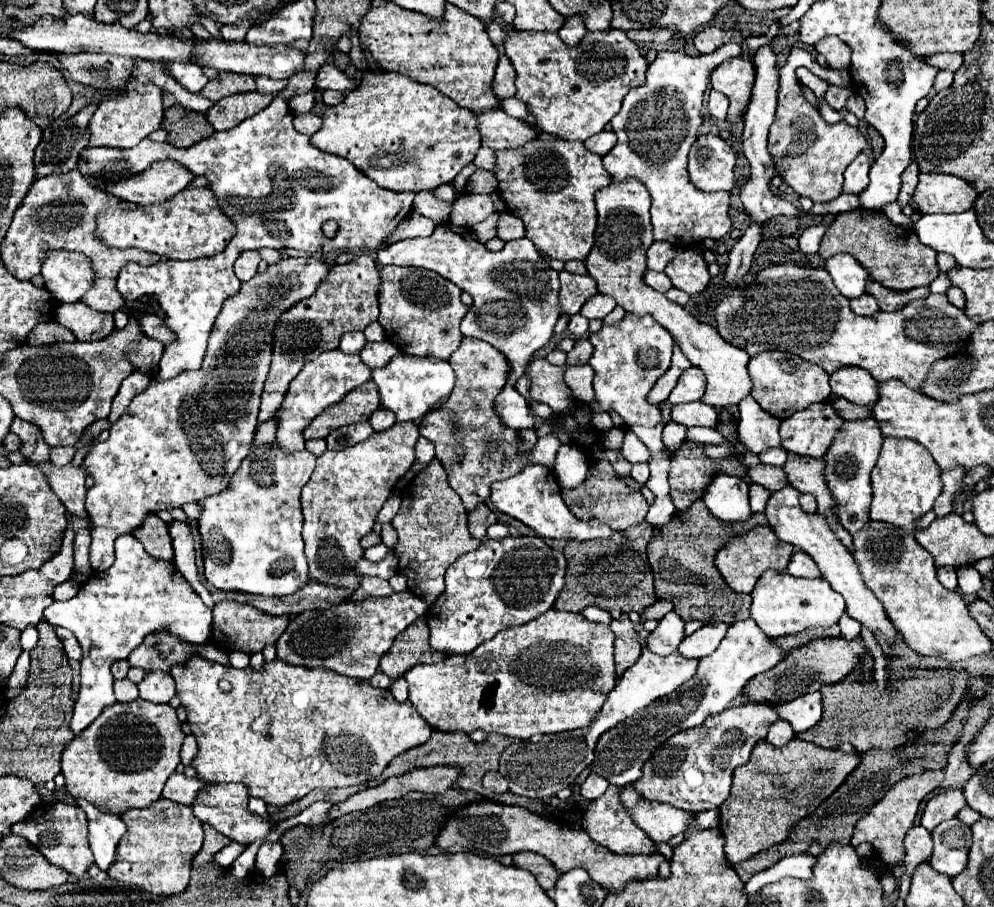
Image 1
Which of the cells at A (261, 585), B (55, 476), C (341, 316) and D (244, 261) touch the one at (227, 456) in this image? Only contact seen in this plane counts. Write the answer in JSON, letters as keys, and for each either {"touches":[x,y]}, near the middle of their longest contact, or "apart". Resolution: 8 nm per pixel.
{"A":{"touches":[236,471]},"B":{"touches":[84,504]},"C":{"touches":[271,342]},"D":{"touches":[250,279]}}

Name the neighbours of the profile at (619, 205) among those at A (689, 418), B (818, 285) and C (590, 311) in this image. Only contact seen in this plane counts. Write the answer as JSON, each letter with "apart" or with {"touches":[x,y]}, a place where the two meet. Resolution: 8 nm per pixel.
{"A":{"touches":[709,404]},"B":{"touches":[740,348]},"C":{"touches":[609,296]}}

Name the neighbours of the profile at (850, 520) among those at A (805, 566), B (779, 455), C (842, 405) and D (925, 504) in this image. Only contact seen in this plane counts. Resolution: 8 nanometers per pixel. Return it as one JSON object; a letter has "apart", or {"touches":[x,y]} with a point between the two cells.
{"A":"apart","B":"apart","C":{"touches":[858,419]},"D":{"touches":[870,478]}}

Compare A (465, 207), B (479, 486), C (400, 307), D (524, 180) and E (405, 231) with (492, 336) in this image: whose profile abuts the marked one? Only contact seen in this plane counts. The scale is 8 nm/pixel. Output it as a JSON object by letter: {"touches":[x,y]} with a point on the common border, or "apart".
{"A":{"touches":[459,225]},"B":{"touches":[504,385]},"C":{"touches":[425,269]},"D":{"touches":[535,247]},"E":{"touches":[415,237]}}

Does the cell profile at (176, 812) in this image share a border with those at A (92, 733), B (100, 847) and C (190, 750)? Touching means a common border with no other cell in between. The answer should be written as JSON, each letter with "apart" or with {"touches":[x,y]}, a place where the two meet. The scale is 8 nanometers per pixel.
{"A":{"touches":[140,807]},"B":{"touches":[119,842]},"C":"apart"}

